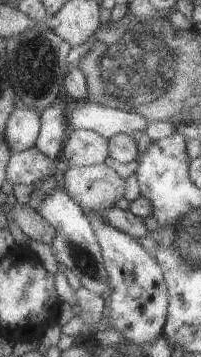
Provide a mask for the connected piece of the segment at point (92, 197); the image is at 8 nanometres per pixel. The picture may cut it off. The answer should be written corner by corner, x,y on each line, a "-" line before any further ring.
105,163
70,166
63,172
65,190
83,209
109,209
125,195
126,179

